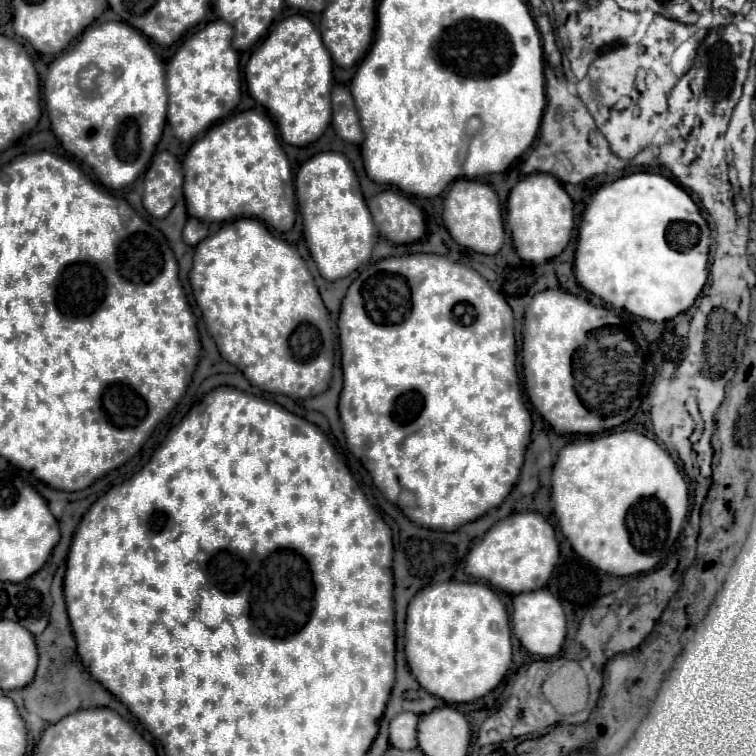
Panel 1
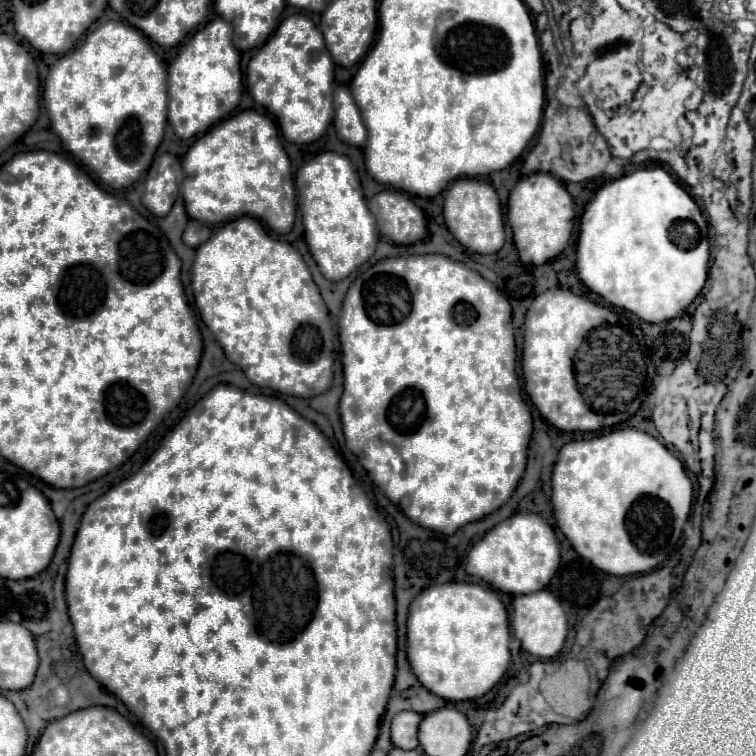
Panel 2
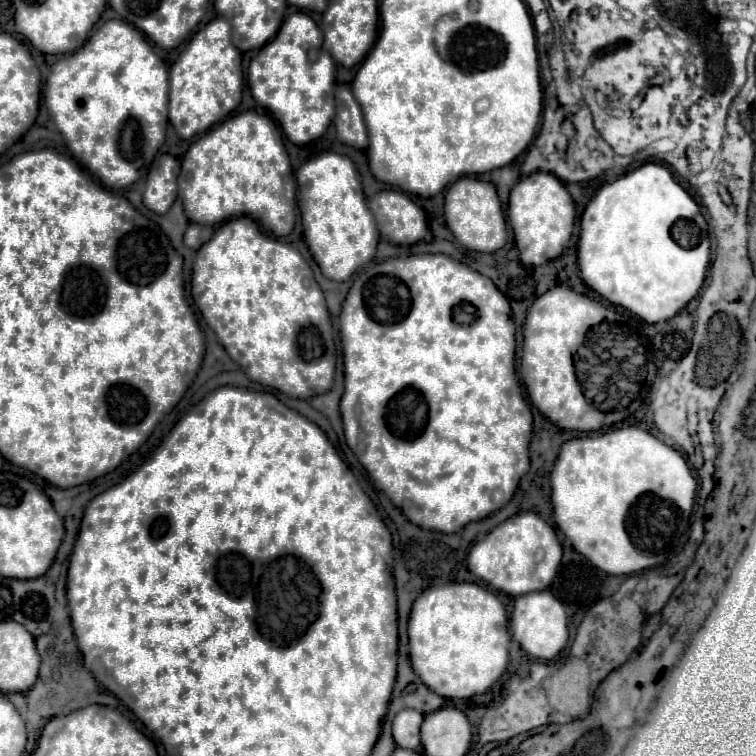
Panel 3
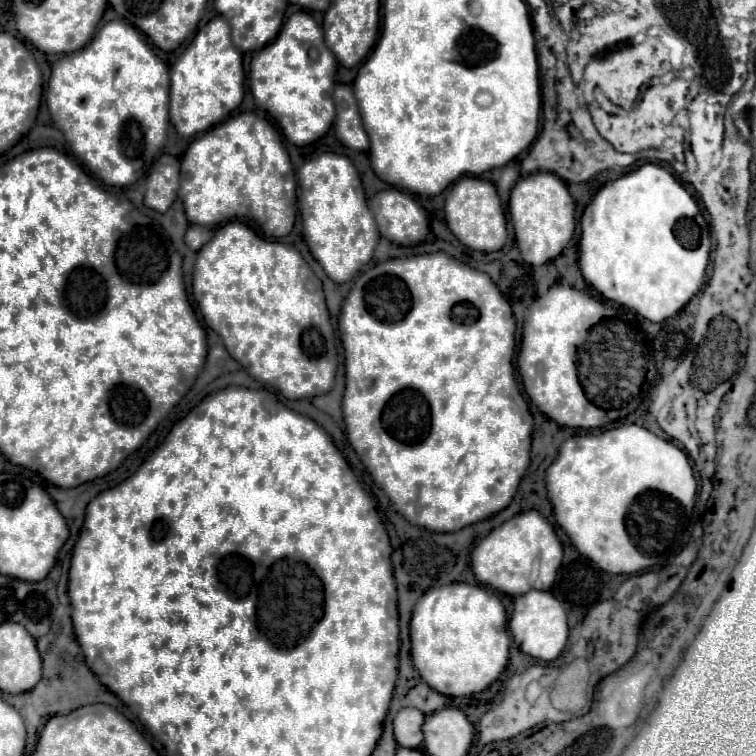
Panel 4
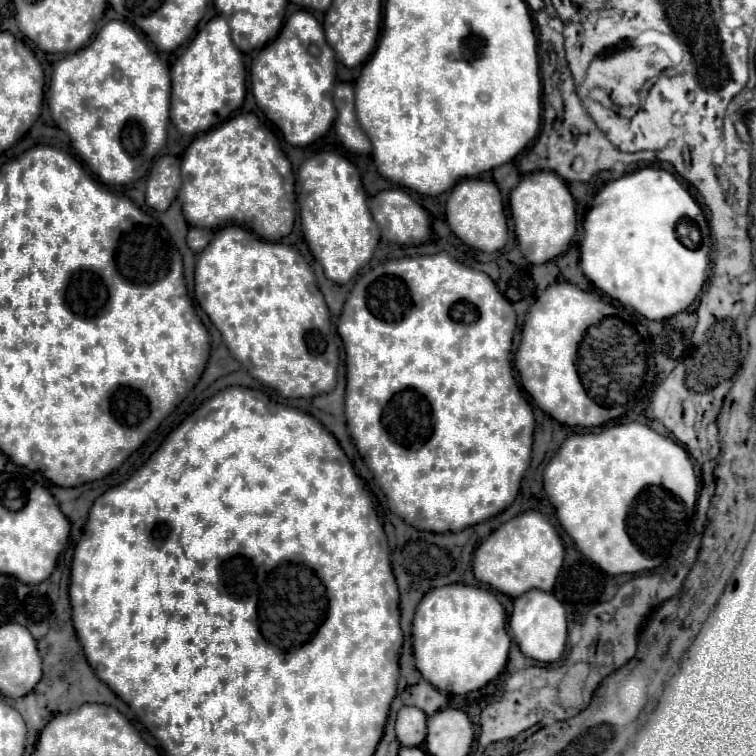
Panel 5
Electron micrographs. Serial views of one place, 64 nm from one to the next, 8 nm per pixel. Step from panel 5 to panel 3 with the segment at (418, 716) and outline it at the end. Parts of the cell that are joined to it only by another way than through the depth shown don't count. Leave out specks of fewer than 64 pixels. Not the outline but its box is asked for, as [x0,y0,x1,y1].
[392,710,424,748]

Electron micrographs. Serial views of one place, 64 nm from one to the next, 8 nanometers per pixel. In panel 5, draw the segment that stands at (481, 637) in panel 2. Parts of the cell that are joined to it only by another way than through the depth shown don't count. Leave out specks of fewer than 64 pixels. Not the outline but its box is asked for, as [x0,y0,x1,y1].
[412,584,509,694]

